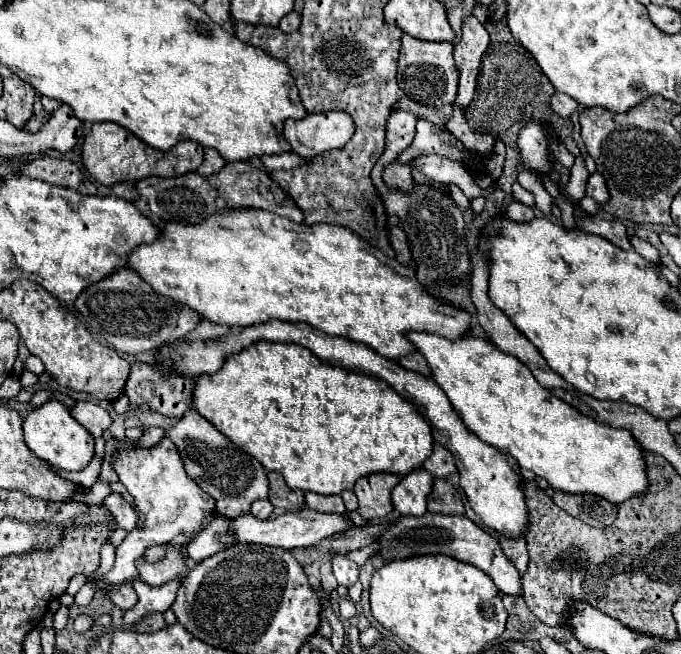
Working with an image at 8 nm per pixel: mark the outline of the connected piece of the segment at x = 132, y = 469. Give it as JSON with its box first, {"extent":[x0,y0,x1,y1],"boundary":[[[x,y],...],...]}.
{"extent":[102,437,216,585],"boundary":[[[164,437],[154,447],[130,447],[126,451],[120,451],[114,457],[112,467],[118,475],[118,481],[132,495],[134,509],[144,517],[144,524],[140,528],[136,526],[116,547],[116,563],[112,571],[102,577],[106,585],[118,585],[122,581],[134,579],[134,561],[148,547],[164,545],[171,542],[176,535],[188,535],[192,531],[198,531],[202,521],[216,513],[214,499],[206,491],[202,491],[194,479],[186,475],[180,451],[168,437]]]}

